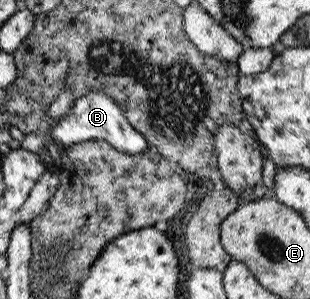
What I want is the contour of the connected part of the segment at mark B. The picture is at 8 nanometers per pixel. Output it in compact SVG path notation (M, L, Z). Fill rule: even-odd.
M89 90L85 96L75 100L72 110L50 128L49 135L54 142L60 142L64 146L86 140L104 140L115 150L131 156L148 151L149 146L143 136L127 122L113 100L97 90Z

